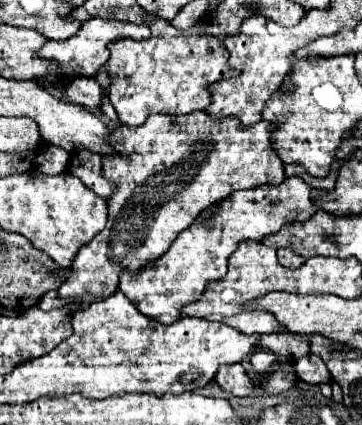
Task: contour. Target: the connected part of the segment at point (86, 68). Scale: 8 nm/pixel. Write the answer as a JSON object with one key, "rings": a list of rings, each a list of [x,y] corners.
{"rings":[[[89,19],[81,25],[79,33],[65,39],[65,41],[47,41],[45,47],[41,47],[41,51],[37,51],[37,55],[41,55],[41,59],[53,59],[57,63],[57,77],[55,81],[47,81],[47,79],[37,79],[39,85],[43,87],[59,87],[59,89],[65,89],[73,79],[71,77],[93,77],[99,73],[99,69],[107,63],[109,59],[109,49],[107,45],[111,41],[117,41],[117,39],[125,39],[125,37],[131,37],[131,39],[147,39],[151,33],[149,33],[149,25],[147,23],[141,23],[141,25],[135,25],[135,23],[119,23],[119,21],[107,21],[107,19]]]}

